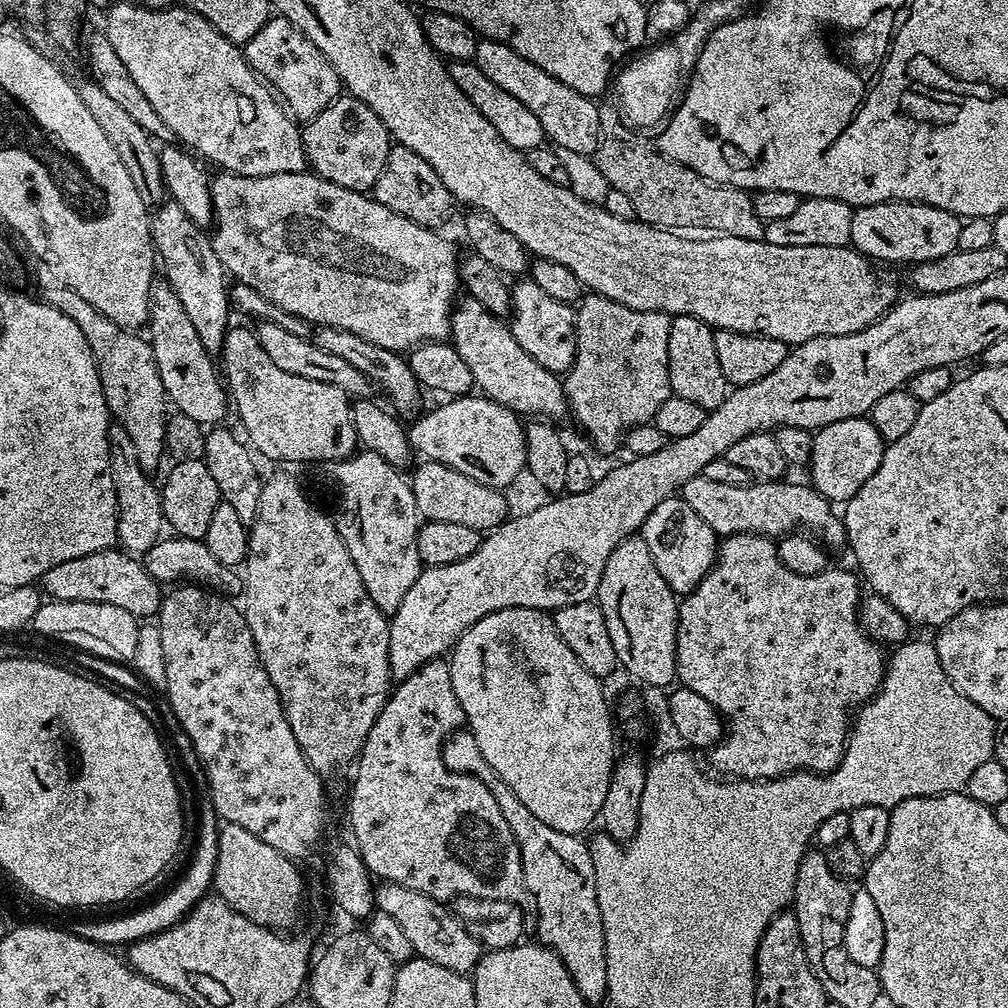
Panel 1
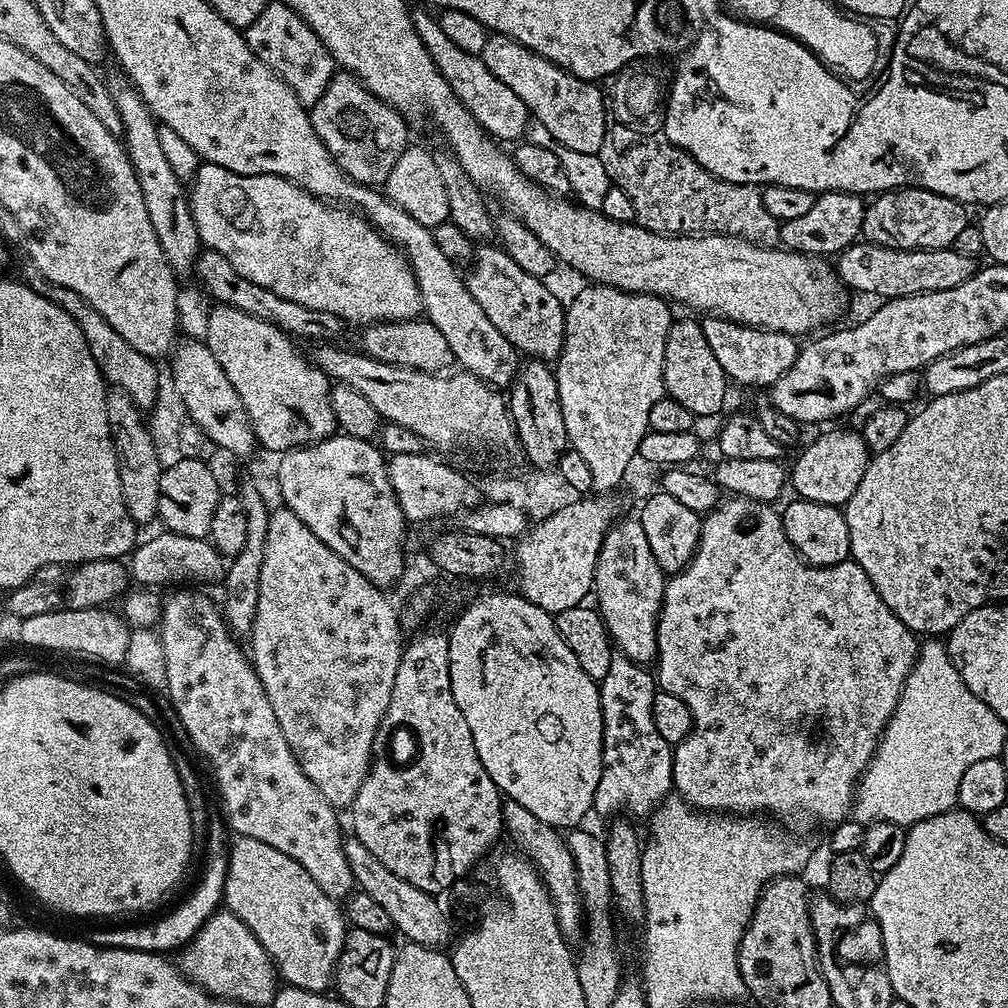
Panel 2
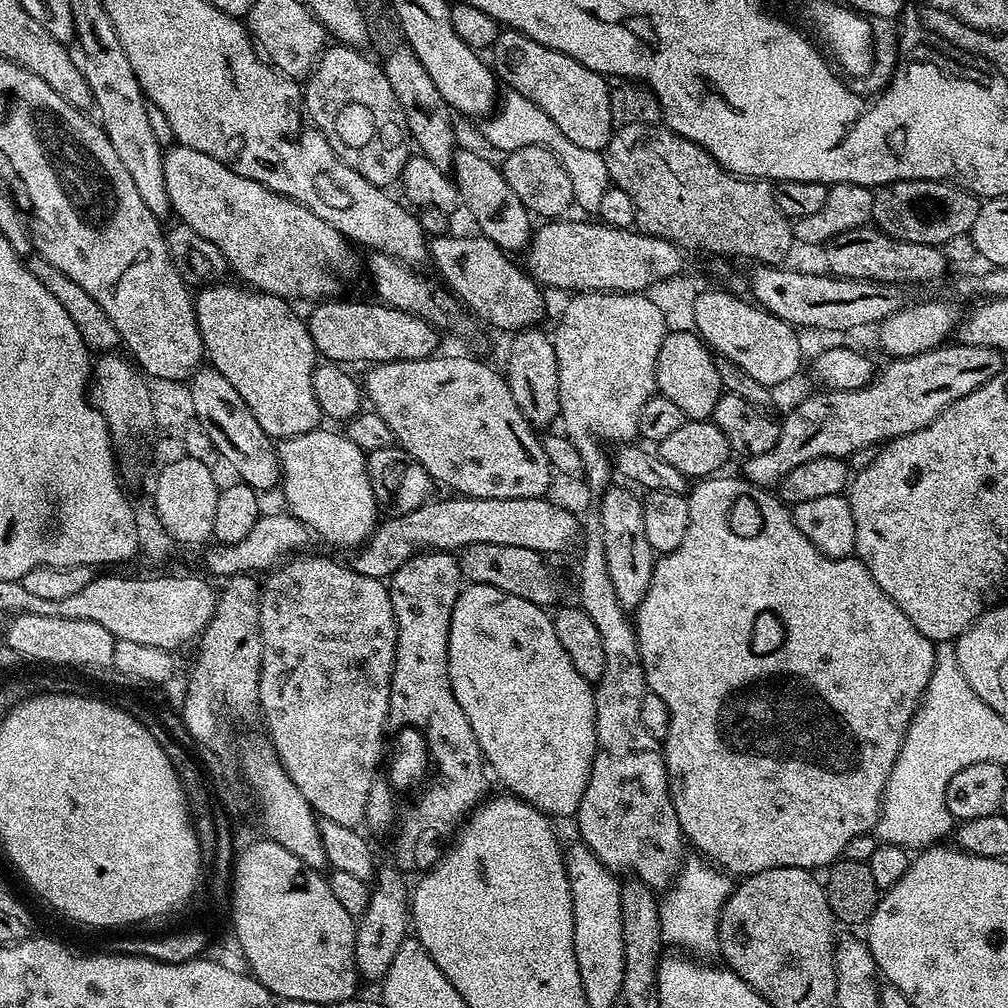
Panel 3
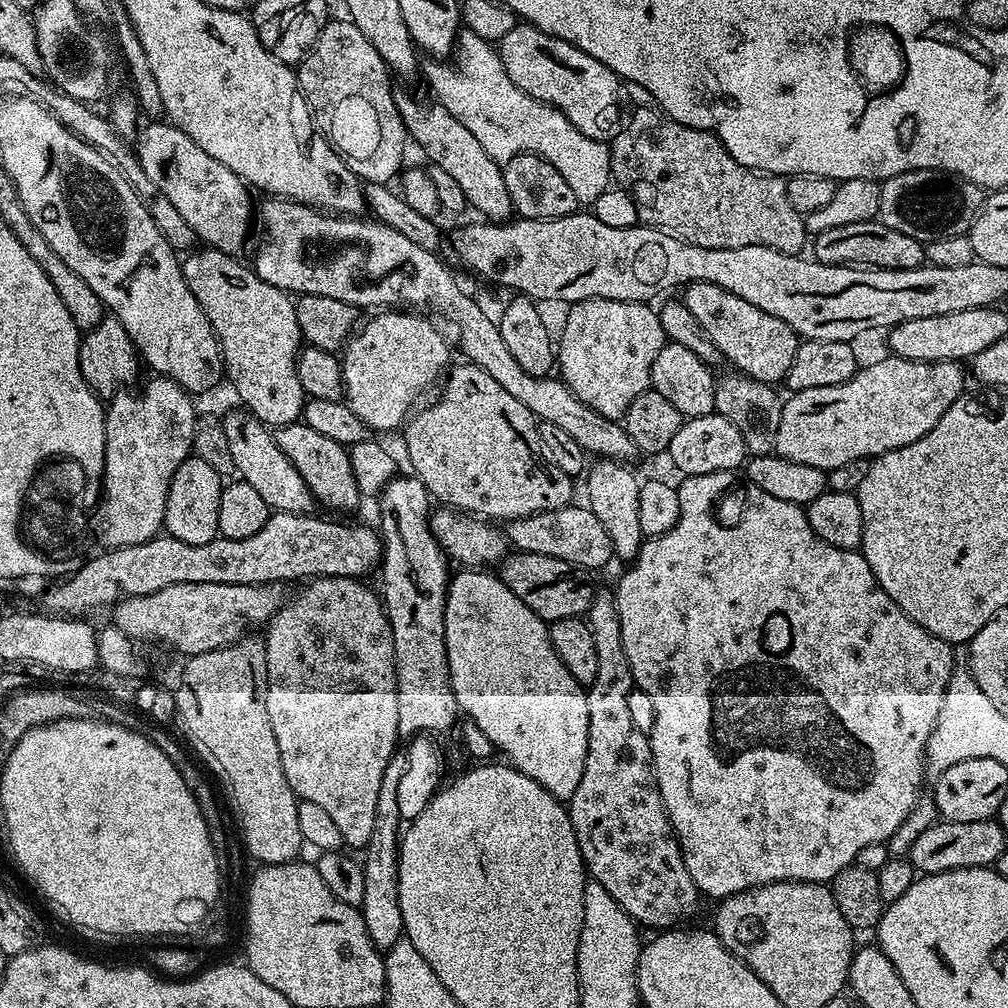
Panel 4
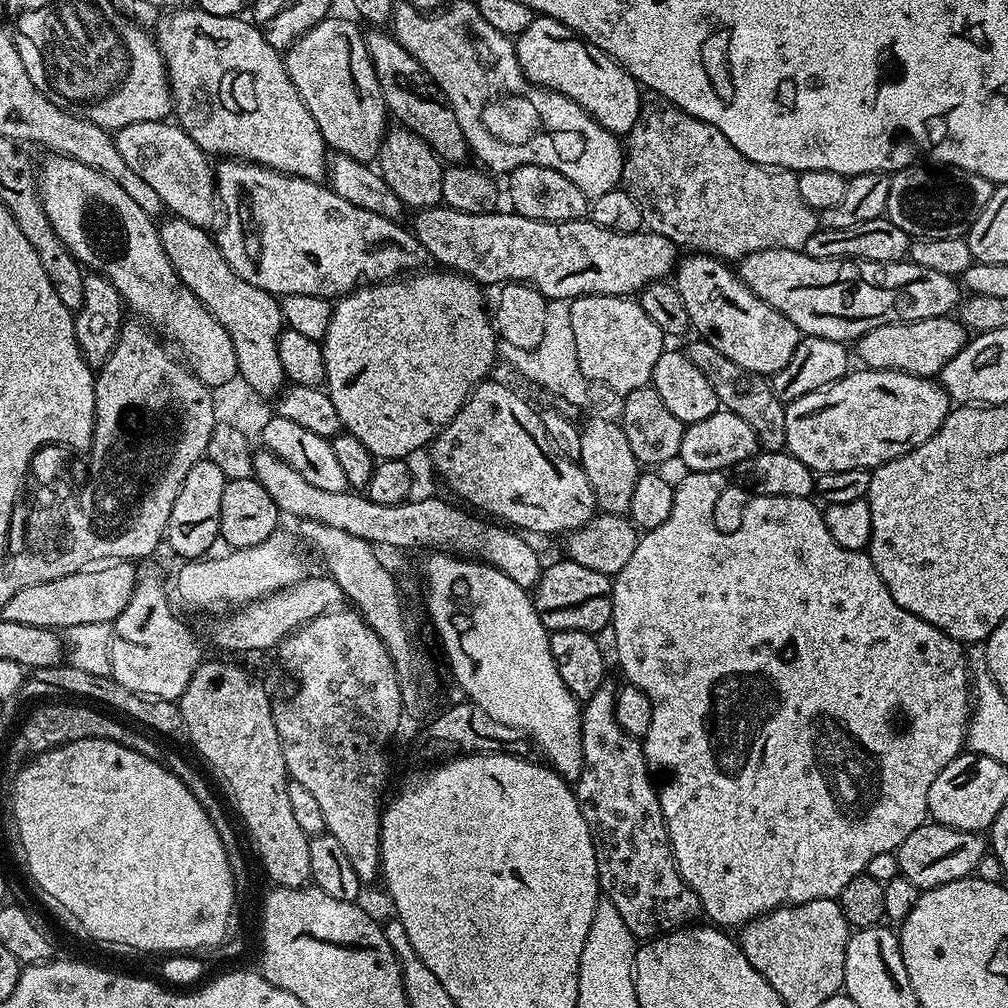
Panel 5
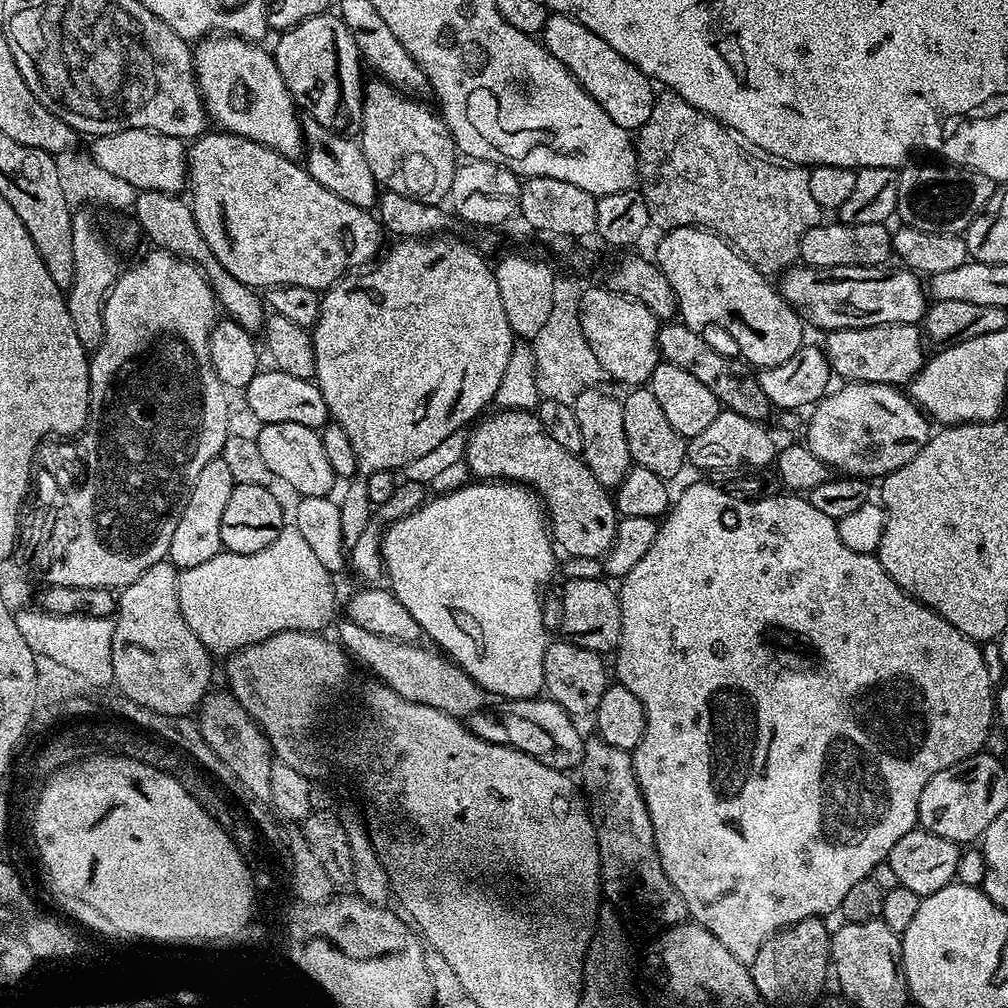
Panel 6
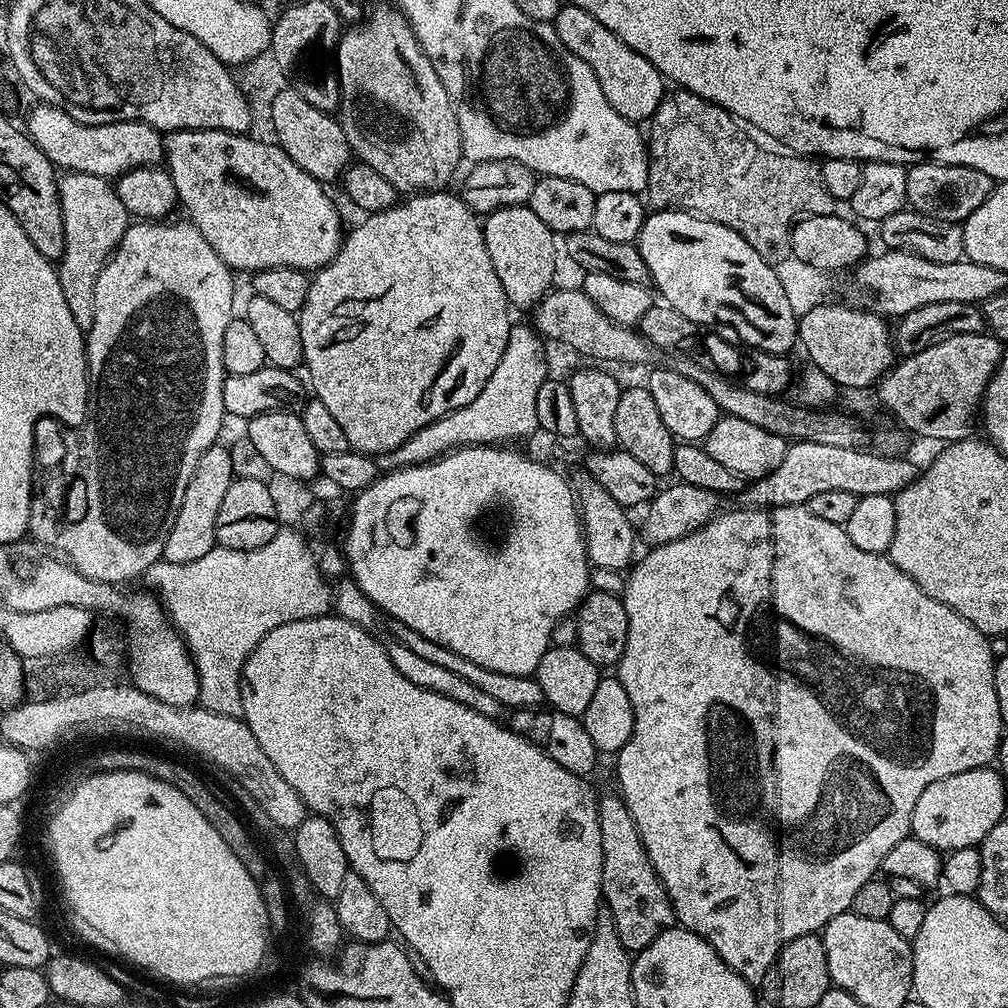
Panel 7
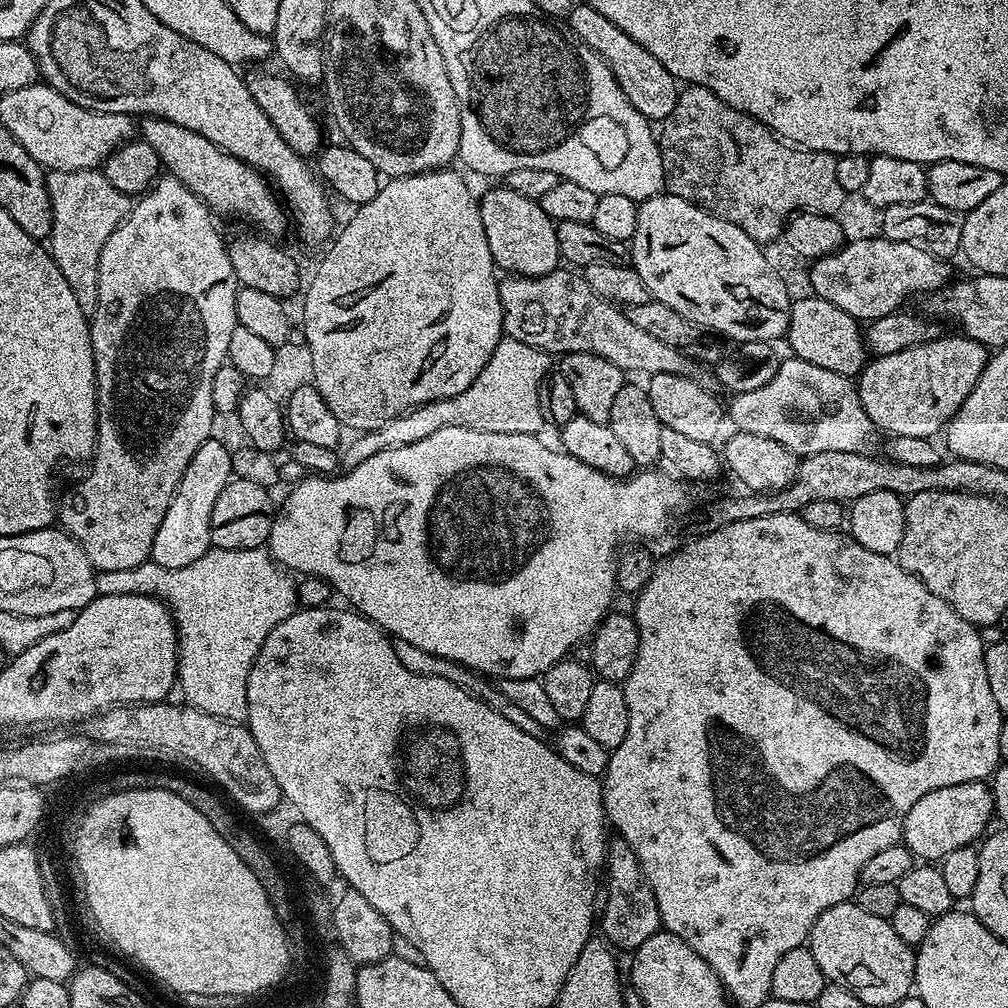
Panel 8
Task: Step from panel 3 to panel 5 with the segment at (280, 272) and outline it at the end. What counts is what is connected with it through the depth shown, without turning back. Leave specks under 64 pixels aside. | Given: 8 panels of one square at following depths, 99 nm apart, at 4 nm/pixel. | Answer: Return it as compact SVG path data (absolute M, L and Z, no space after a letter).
M155 120L154 122L134 122L130 126L119 129L114 136L118 146L118 154L126 161L126 166L134 170L134 174L142 174L149 184L162 198L165 209L171 215L182 218L199 228L211 229L218 216L218 197L216 195L216 174L213 161L207 152L203 152L198 145L190 139L176 122Z

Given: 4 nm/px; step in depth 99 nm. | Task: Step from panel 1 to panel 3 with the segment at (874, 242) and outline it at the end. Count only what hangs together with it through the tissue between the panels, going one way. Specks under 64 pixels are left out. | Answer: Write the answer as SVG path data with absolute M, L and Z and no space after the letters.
M899 180L875 193L871 223L899 240L942 246L958 234L971 233L980 205L973 192L947 180Z

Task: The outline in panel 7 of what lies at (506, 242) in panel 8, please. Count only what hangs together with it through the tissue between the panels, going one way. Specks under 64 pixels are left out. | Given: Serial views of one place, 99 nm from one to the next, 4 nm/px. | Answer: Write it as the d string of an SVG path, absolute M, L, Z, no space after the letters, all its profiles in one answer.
M523 204L506 206L483 217L482 227L486 250L490 250L490 262L494 262L494 271L506 298L513 309L535 309L543 296L548 295L554 278L554 254L557 237L538 219L538 214Z

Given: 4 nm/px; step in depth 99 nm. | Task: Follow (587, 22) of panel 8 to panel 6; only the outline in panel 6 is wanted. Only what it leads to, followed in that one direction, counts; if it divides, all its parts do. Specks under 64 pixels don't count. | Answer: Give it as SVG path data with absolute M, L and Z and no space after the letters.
M552 14L544 27L542 43L547 52L554 54L554 58L558 58L558 62L562 62L562 66L574 74L576 81L594 98L594 102L598 102L598 106L602 106L602 110L606 110L606 114L618 122L618 126L639 130L646 118L650 118L650 110L657 98L657 93L652 92L653 81L642 74L638 66L626 62L626 58L622 58L614 46L602 42L594 30L586 30L582 22L569 16Z

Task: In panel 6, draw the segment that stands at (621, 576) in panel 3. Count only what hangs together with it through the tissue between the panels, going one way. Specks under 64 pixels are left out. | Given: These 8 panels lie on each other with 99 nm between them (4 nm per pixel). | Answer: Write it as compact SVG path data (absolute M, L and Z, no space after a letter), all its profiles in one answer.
M603 387L584 388L582 394L571 403L578 418L578 430L582 434L584 465L598 478L603 488L614 490L623 482L629 468L633 467L630 446L626 446L626 426L622 426L623 403L615 400Z

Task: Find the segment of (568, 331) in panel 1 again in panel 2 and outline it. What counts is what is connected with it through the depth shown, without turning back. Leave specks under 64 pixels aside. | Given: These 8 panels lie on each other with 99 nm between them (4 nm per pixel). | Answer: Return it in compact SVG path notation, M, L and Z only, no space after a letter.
M503 248L475 249L470 261L472 269L466 272L466 283L474 302L482 306L486 318L494 322L502 338L510 342L517 353L528 358L552 362L559 357L564 345L564 314L566 305L558 302L550 290L546 290L543 279L534 274L526 274L514 258L505 254Z

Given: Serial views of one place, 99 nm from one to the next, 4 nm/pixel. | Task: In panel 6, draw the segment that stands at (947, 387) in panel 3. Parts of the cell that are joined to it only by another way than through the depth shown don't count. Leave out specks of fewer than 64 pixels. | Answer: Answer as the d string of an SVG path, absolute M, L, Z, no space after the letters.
M848 382L816 401L808 420L806 447L833 469L853 477L883 478L906 466L934 431L929 417L907 391L894 384Z

